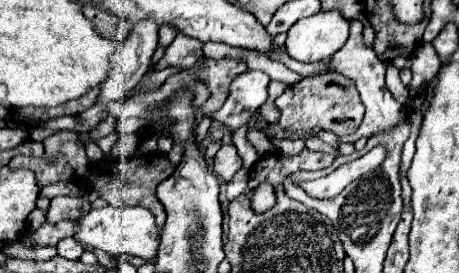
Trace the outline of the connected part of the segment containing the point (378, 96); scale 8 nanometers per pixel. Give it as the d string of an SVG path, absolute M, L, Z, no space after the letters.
M352 21L350 23L350 37L348 41L344 43L344 47L340 51L336 51L332 55L332 69L340 75L344 75L346 79L354 81L354 85L358 87L360 91L360 99L366 107L366 115L364 115L364 121L360 125L360 129L354 133L354 135L349 135L338 139L338 143L354 143L356 139L360 137L372 137L376 133L384 133L384 131L390 131L392 127L400 125L406 121L406 109L404 105L396 103L390 95L390 91L386 89L386 83L384 83L384 73L386 73L386 65L382 65L382 61L376 57L374 49L368 47L362 39L362 29L364 25L360 21Z

